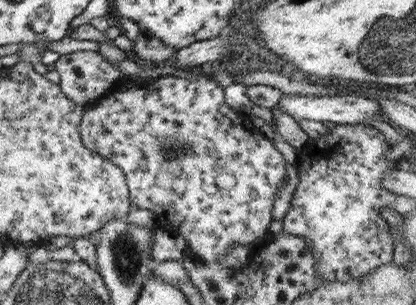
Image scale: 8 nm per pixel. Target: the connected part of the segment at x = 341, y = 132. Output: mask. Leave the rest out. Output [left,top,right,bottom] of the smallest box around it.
[277,121,398,282]

